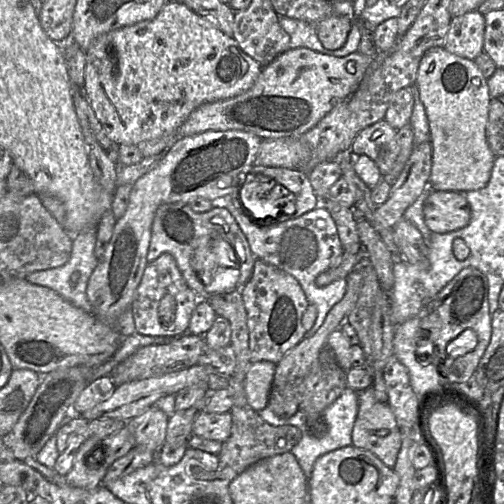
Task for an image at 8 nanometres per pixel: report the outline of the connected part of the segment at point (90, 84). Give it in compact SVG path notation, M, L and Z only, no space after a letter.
M166 1L160 12L150 20L144 20L130 26L125 26L101 34L85 51L85 55L86 69L83 93L89 101L95 116L101 123L106 135L116 144L116 146L136 146L142 141L158 139L175 133L188 116L202 104L232 98L250 89L262 69L262 66L259 63L246 55L239 48L232 37L228 37L207 19L196 14L184 3L178 1Z

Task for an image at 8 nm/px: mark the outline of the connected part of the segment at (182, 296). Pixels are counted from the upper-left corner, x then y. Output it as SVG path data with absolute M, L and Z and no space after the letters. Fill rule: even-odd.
M162 254L153 262L147 263L139 286L136 290L135 297L131 305L135 331L146 336L177 338L188 332L191 315L198 301L198 297L188 287L181 275L175 259L169 254ZM167 294L173 296L176 301L176 318L170 325L162 324L158 316L160 300Z

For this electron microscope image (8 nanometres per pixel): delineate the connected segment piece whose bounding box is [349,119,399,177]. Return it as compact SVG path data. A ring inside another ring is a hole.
M382 119L361 130L353 140L350 153L356 157L366 155L375 162L383 176L388 175L399 155L396 132Z

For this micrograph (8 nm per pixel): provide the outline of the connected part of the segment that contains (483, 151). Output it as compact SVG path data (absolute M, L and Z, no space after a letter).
M433 47L419 63L415 85L429 122L433 151L428 189L468 192L484 188L496 156L486 138L491 96L481 70L473 60Z

